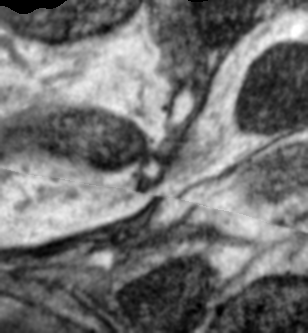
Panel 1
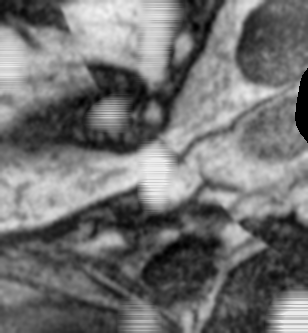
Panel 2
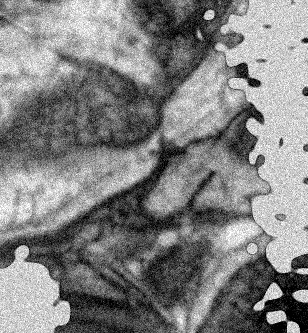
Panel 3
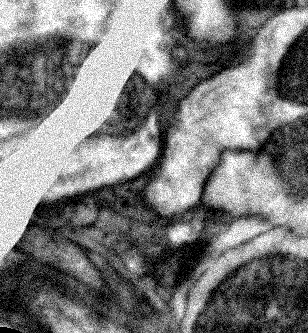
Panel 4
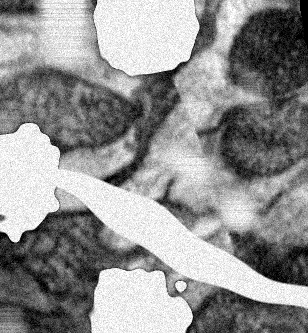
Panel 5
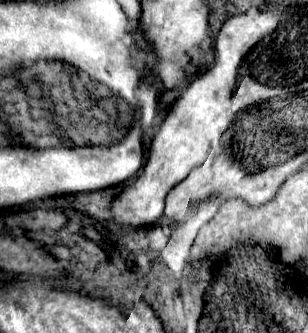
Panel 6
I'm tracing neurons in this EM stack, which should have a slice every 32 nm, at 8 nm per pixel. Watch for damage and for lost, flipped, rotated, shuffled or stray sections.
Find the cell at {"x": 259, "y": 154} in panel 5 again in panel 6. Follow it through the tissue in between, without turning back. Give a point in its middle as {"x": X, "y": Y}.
{"x": 249, "y": 160}

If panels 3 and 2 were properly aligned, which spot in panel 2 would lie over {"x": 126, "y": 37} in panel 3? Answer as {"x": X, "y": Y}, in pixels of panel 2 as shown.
{"x": 136, "y": 33}

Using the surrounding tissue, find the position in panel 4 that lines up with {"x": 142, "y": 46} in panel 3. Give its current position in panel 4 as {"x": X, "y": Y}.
{"x": 169, "y": 52}

